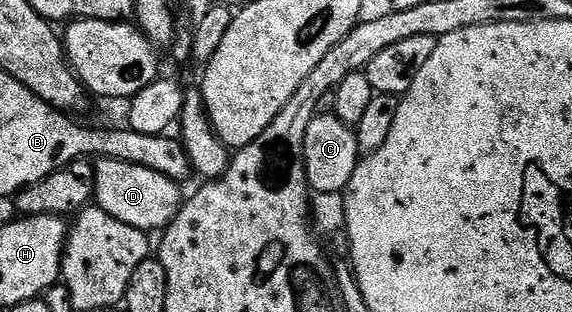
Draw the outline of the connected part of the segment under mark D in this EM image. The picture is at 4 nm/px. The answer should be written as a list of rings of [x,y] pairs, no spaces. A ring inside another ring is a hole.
[[[97,158],[93,167],[95,172],[95,202],[104,212],[110,213],[115,220],[121,220],[132,228],[146,232],[164,231],[181,210],[183,201],[182,187],[151,168],[131,164],[114,158]]]

